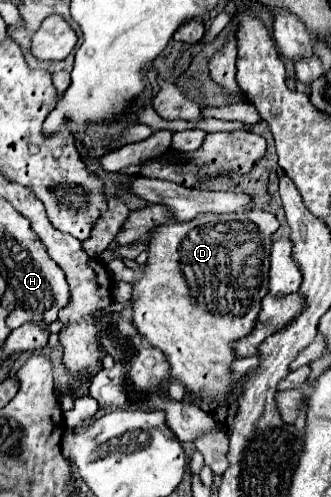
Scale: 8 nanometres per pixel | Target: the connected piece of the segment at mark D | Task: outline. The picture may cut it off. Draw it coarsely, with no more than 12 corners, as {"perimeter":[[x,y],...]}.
{"perimeter":[[270,212],[156,226],[132,322],[170,376],[228,400],[268,294]]}

